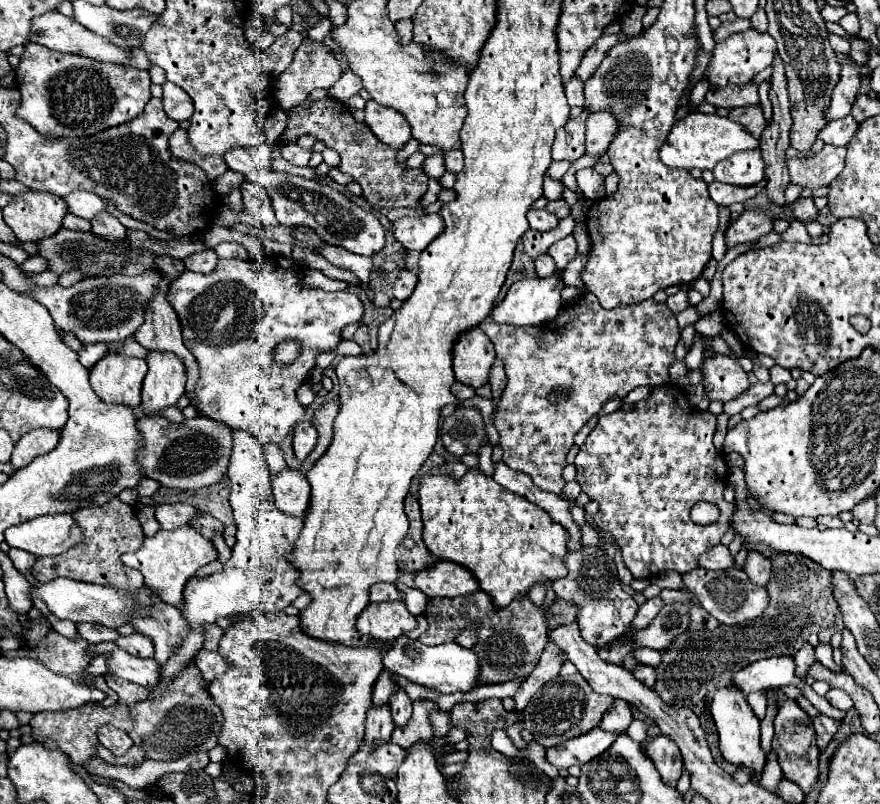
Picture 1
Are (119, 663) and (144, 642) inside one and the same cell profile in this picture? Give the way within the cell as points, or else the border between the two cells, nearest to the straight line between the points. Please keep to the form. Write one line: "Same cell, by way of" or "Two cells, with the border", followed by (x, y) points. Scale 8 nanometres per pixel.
Two cells, with the border (118, 648), (127, 651), (128, 653), (130, 653), (130, 655), (134, 655), (134, 657), (153, 658)

